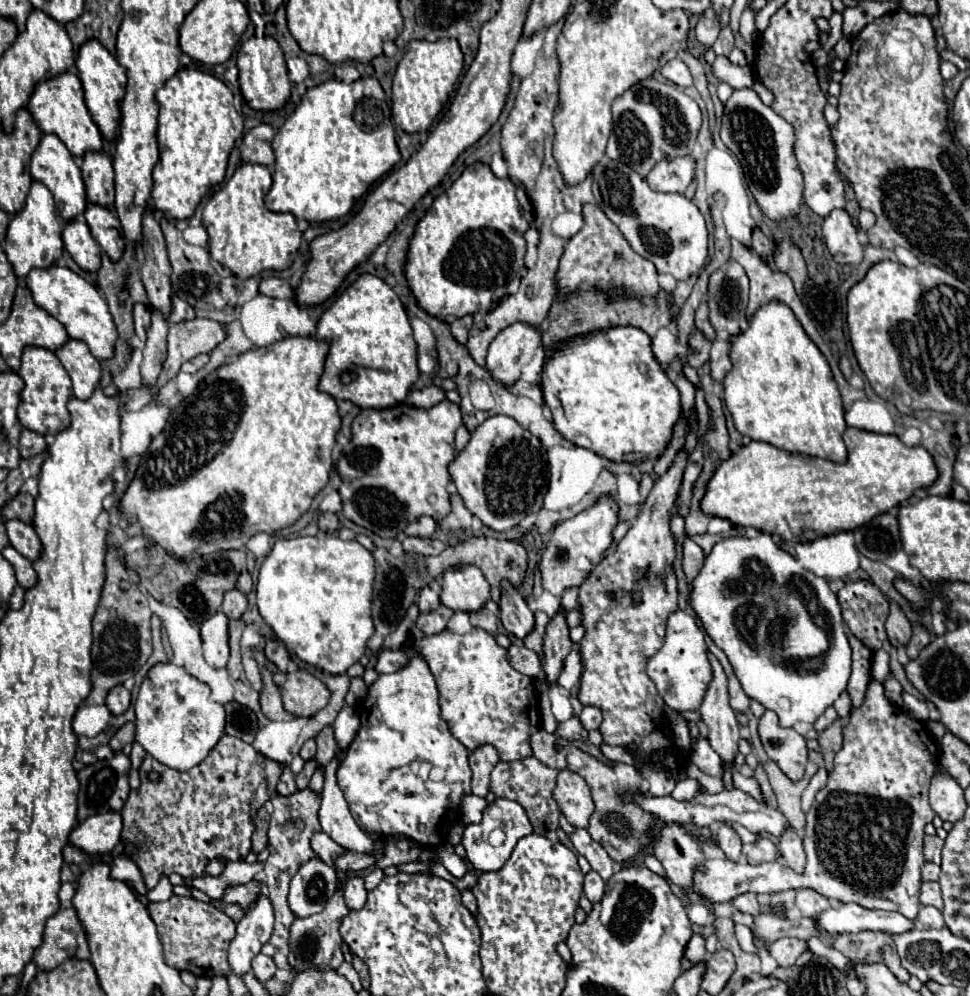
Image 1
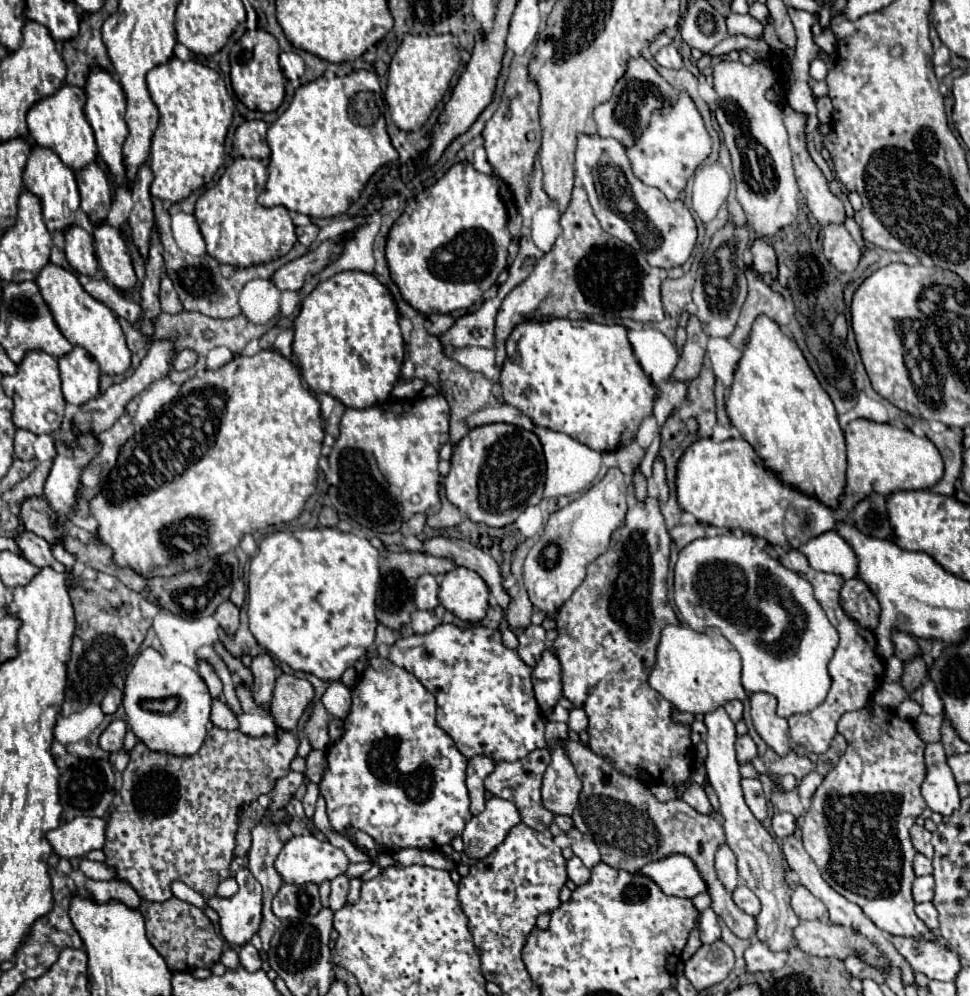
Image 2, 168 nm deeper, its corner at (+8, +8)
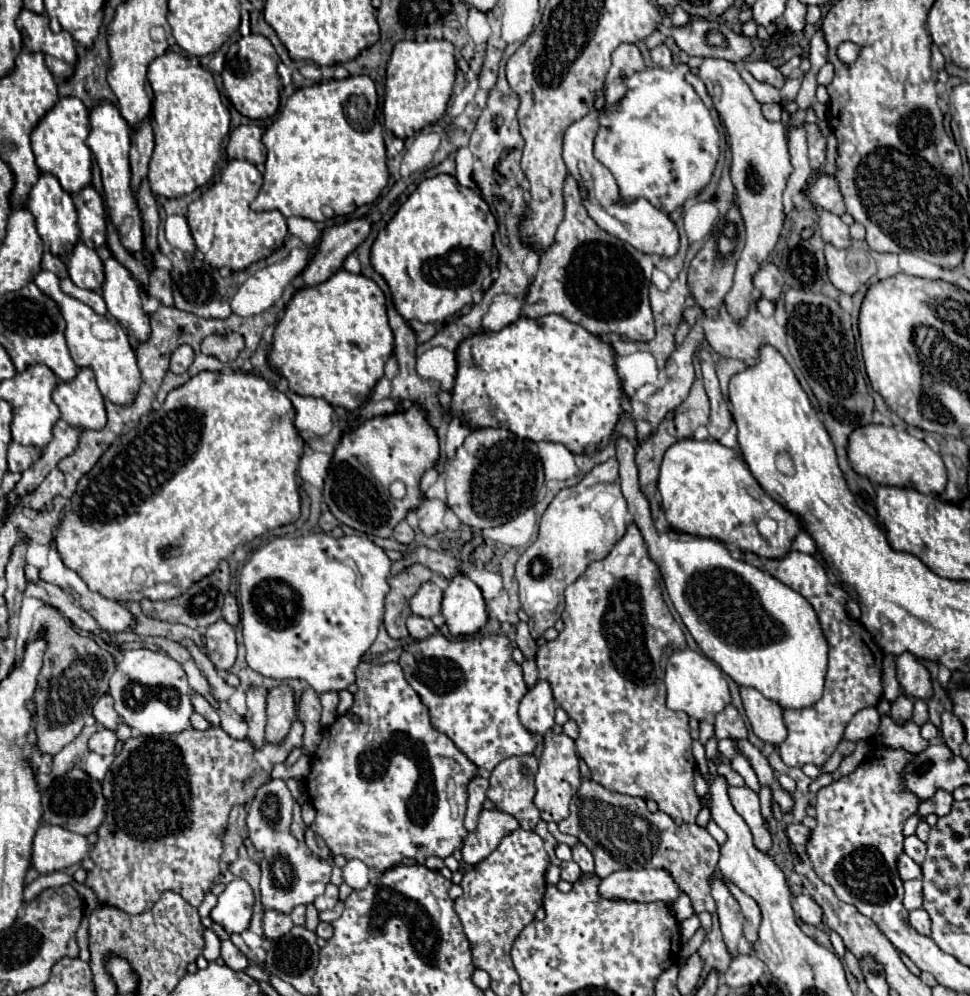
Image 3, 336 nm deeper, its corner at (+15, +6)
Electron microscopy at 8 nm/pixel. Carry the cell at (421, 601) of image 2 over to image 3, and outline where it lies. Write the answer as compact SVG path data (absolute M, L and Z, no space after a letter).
M426 582L410 600L410 608L416 616L432 618L440 614L440 602L442 602L442 590L434 582Z

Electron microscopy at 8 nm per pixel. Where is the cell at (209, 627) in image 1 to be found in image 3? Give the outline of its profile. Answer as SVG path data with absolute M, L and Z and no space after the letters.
M194 696L194 698L192 698L192 704L194 704L194 710L196 710L198 714L202 714L202 716L210 722L210 726L220 728L220 716L218 716L218 712L216 712L202 696Z

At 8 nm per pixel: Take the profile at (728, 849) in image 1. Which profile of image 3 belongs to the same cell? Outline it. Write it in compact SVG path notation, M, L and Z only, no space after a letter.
M712 880L712 896L716 900L716 914L720 918L720 930L728 948L728 954L736 958L740 954L738 950L738 940L744 936L742 934L742 922L744 916L740 912L740 906L736 898L730 894L728 886L722 880Z

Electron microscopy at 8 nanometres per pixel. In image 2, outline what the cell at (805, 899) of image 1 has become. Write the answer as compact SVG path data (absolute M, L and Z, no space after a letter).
M801 884L791 894L791 906L801 920L817 920L827 914L827 906Z

